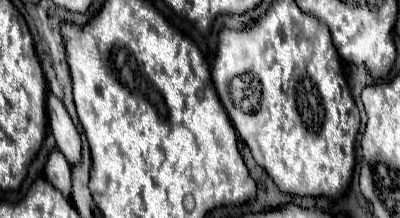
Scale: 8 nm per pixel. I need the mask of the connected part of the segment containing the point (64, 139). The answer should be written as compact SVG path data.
M50 92L48 94L48 118L50 118L50 130L56 138L58 150L64 154L68 164L74 168L80 164L82 158L82 144L80 134L74 128L64 104Z

